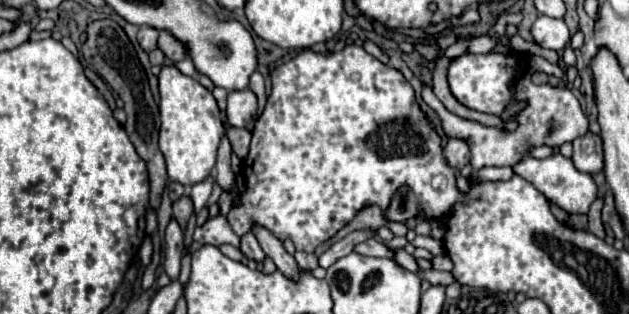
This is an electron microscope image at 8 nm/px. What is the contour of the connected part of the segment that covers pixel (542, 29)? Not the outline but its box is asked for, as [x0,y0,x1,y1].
[532,16,570,50]

